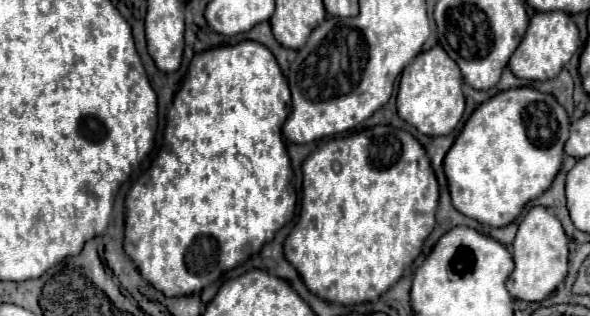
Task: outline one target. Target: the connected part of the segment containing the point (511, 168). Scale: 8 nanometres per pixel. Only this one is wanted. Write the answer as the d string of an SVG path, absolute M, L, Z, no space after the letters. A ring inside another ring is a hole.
M530 87L508 89L474 109L444 157L456 211L488 227L506 227L524 205L550 189L562 165L570 119L554 95Z

